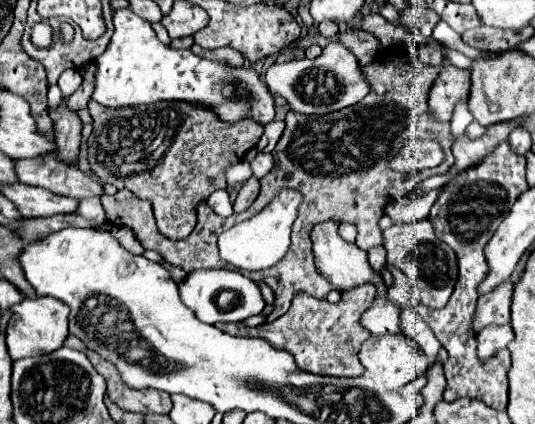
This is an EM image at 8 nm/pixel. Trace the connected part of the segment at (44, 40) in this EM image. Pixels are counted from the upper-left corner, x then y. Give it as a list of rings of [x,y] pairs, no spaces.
[[[45,23],[35,25],[35,27],[33,27],[33,33],[31,33],[31,41],[39,48],[50,47],[53,41],[53,31],[51,31],[51,27],[45,25]]]

